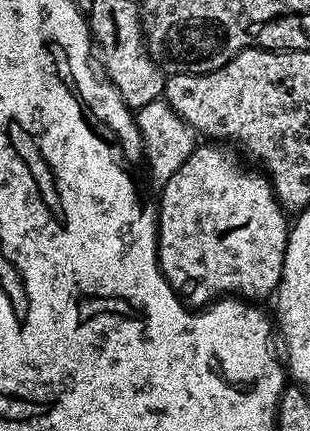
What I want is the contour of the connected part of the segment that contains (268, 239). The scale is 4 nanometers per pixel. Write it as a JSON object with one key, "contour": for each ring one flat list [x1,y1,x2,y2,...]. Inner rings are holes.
{"contour":[[205,141,193,148,191,157,183,161,183,165,176,171,175,177,171,177,161,188,161,204,156,204,157,212,157,260,161,266,161,272,165,274,165,280,171,285,182,303,190,309,200,309,209,306,210,303,222,297,236,297,246,301,261,301,274,294,277,286,281,284,281,274,283,273,283,257,287,249,289,240,290,220,280,203,277,202,277,196,273,193,273,185,260,170,244,171,237,164,236,150,228,151,228,146,218,145,213,141]]}

